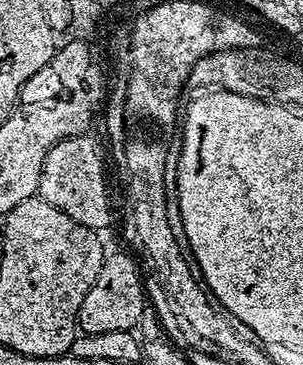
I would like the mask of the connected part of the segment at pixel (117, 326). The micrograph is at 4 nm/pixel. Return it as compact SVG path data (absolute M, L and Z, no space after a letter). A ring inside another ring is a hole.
M124 251L104 255L101 274L97 274L97 282L89 286L89 294L85 294L85 302L81 302L77 321L80 333L106 334L108 330L138 329L142 312L149 304L144 291L144 273L140 261L130 251Z

